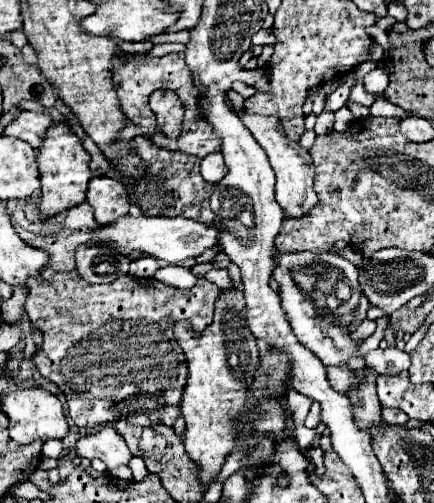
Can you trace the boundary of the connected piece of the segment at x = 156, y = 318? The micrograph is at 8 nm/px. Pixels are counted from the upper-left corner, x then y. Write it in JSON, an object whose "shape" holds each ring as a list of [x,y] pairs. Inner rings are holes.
{"shape":[[[210,261],[192,267],[198,277],[198,283],[192,289],[174,289],[156,279],[138,279],[132,275],[120,275],[120,279],[110,285],[88,285],[76,271],[56,273],[48,279],[32,279],[28,283],[30,297],[26,301],[26,313],[34,327],[44,335],[44,343],[34,355],[34,363],[46,379],[66,393],[70,417],[78,427],[114,425],[116,417],[122,413],[138,425],[156,425],[160,423],[164,407],[182,401],[180,391],[188,379],[188,365],[174,339],[174,325],[186,321],[194,333],[202,333],[212,323],[214,303],[220,297],[220,289],[204,279],[212,267],[214,263]],[[128,397],[130,409],[122,409],[122,403],[128,401]]]}

